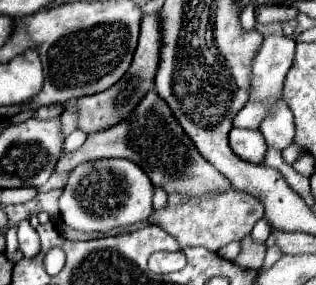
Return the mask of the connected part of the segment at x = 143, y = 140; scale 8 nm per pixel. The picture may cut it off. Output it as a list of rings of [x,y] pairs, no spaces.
[[[150,90],[140,104],[134,108],[134,112],[100,132],[92,132],[84,146],[76,150],[74,154],[62,154],[62,160],[58,160],[56,172],[70,172],[74,166],[86,160],[98,160],[98,158],[128,158],[134,160],[152,180],[154,186],[162,188],[166,194],[186,194],[186,196],[200,196],[200,194],[220,194],[226,192],[232,184],[226,176],[222,176],[202,154],[196,150],[194,142],[188,138],[188,134],[178,124],[176,116],[172,114],[170,106],[156,94],[156,90]]]

